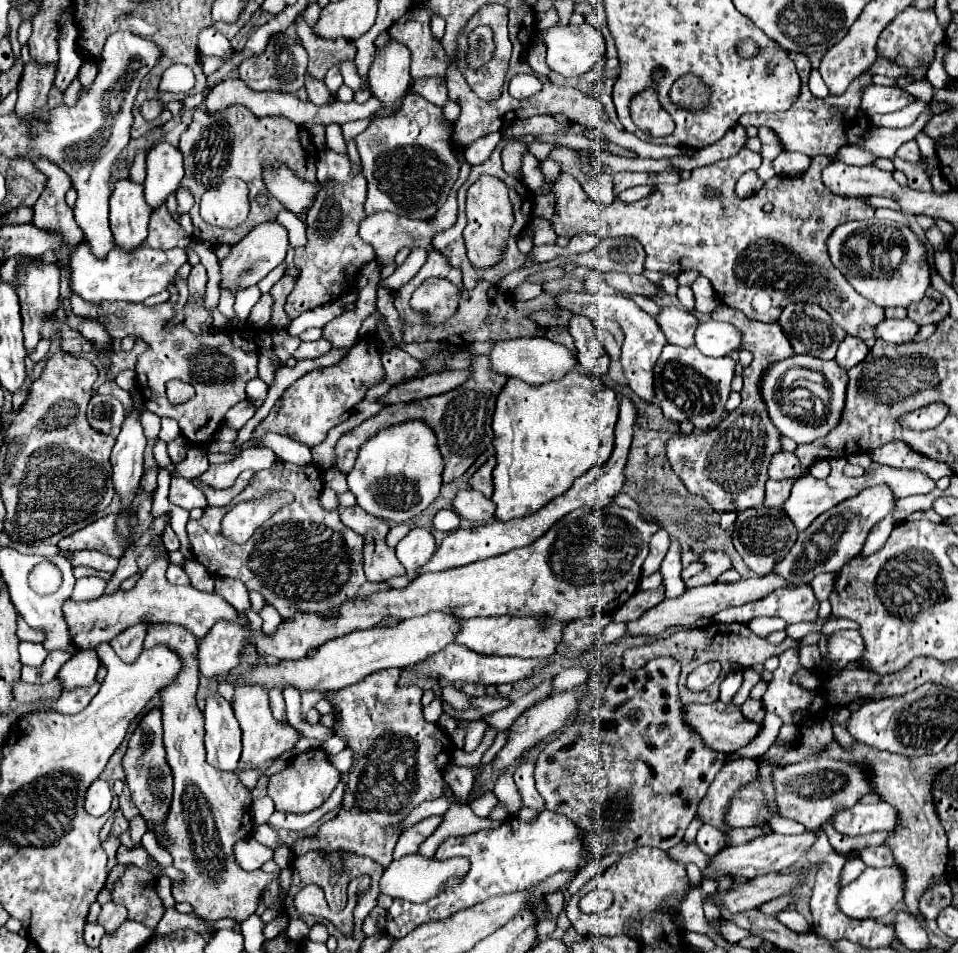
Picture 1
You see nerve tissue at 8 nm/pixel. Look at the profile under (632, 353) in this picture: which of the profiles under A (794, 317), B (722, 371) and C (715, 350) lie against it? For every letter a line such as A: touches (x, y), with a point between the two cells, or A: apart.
A: apart
B: touches (653, 374)
C: apart

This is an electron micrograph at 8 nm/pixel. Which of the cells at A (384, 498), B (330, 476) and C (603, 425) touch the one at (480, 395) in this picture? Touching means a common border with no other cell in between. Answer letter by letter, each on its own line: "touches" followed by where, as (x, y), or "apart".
A: touches (402, 423)
B: touches (340, 471)
C: touches (493, 412)

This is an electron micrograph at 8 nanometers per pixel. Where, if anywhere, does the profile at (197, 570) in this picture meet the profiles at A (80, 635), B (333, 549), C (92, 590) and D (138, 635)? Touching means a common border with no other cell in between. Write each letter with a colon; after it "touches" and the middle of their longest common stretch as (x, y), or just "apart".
A: touches (201, 589)
B: touches (204, 566)
C: apart
D: apart

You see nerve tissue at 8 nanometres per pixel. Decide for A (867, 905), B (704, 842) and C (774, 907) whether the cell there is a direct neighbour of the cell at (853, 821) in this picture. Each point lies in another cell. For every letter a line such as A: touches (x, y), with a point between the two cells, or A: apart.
A: apart
B: apart
C: apart

